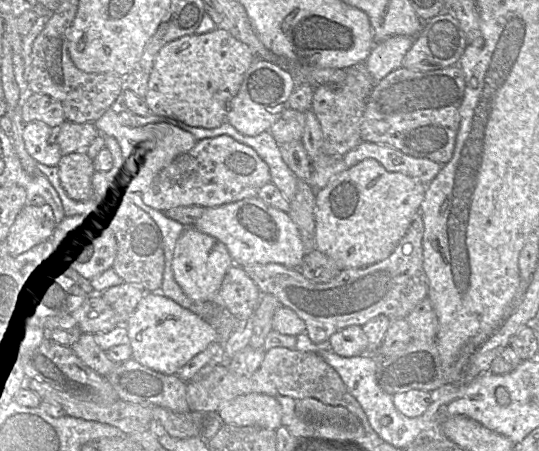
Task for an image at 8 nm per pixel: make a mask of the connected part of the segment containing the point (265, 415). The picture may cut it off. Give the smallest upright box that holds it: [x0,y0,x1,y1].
[218,393,281,430]

